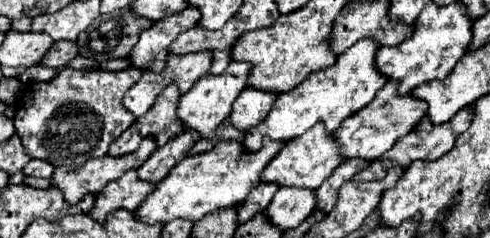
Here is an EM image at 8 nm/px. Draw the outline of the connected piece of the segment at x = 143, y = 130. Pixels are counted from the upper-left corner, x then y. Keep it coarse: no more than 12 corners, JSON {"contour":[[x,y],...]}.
{"contour":[[166,86],[154,106],[116,138],[108,156],[136,152],[150,136],[156,148],[184,128],[180,92]]}

